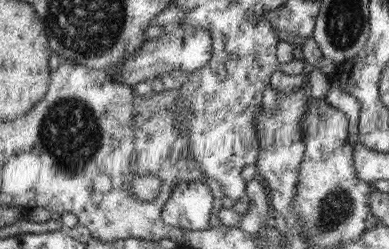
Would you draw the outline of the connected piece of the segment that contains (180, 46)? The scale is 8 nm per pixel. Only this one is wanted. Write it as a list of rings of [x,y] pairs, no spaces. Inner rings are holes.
[[[179,27],[167,32],[167,35],[161,34],[153,40],[143,42],[143,46],[133,54],[125,56],[120,61],[119,68],[115,70],[103,70],[103,73],[110,77],[113,83],[123,83],[134,87],[147,80],[153,80],[157,76],[165,74],[175,74],[179,72],[193,72],[199,70],[209,63],[212,59],[213,39],[209,31],[199,27]]]

